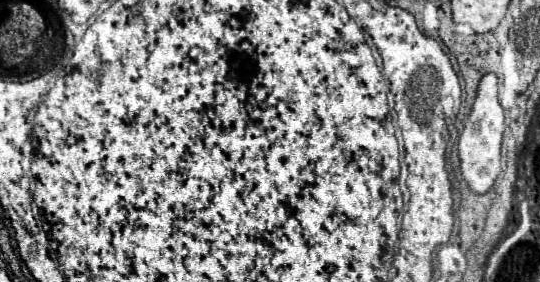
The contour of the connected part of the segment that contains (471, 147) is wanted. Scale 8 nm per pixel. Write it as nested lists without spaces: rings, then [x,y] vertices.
[[[485,73],[485,77],[479,83],[477,99],[473,103],[473,109],[467,117],[467,123],[463,127],[463,133],[459,137],[457,149],[461,159],[461,177],[467,181],[469,189],[477,195],[483,195],[491,189],[493,181],[501,173],[501,137],[503,137],[505,125],[503,125],[503,109],[497,101],[497,77],[493,73]]]

